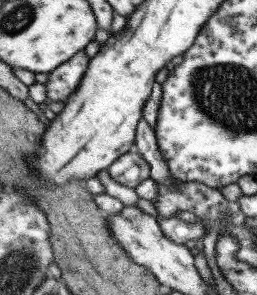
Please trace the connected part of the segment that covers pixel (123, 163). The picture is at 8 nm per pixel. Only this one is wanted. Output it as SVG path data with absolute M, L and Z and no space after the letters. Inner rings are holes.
M134 149L114 160L107 170L112 180L132 189L151 178L150 164Z

